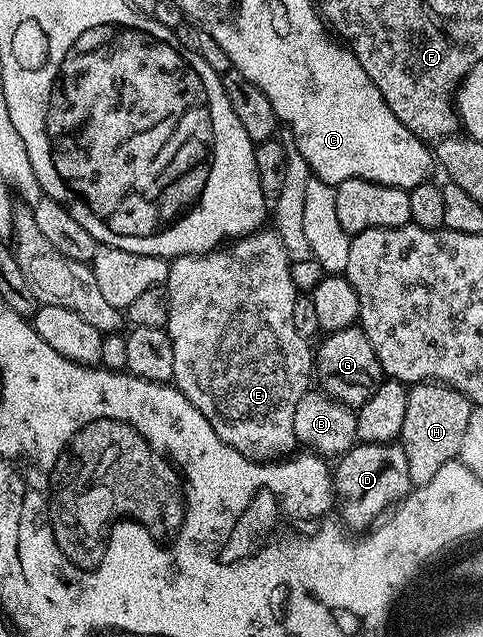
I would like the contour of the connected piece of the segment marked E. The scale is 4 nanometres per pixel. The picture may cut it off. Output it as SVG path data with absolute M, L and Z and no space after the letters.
M261 227L231 243L225 244L218 249L211 249L209 253L195 253L185 257L175 258L174 263L168 266L168 280L166 288L168 291L168 302L170 303L170 315L166 326L170 335L170 343L174 347L174 375L172 381L176 388L206 415L206 423L234 451L246 455L255 461L275 461L291 454L297 448L296 432L294 431L294 411L298 411L298 403L302 395L309 392L308 376L314 373L314 349L309 338L298 335L294 328L294 303L298 296L296 281L292 278L294 262L288 256L286 247L282 247L282 239L276 234L275 228Z

